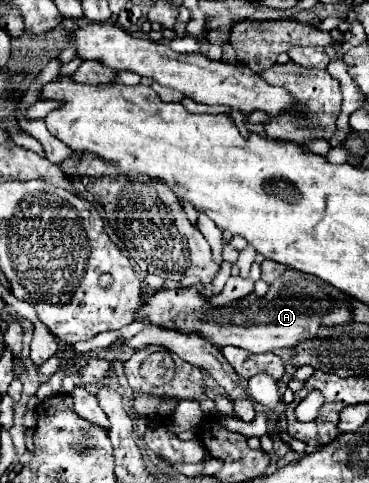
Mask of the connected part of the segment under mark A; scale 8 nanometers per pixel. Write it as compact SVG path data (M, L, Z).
M286 270L270 284L266 296L260 298L252 292L244 300L226 306L212 306L194 286L158 290L148 296L146 304L140 306L136 320L148 318L150 324L160 328L170 328L176 332L198 332L198 336L212 340L216 348L238 346L254 354L264 354L306 342L316 336L320 326L350 322L352 312L348 308L348 300L350 298L346 294L312 274Z

